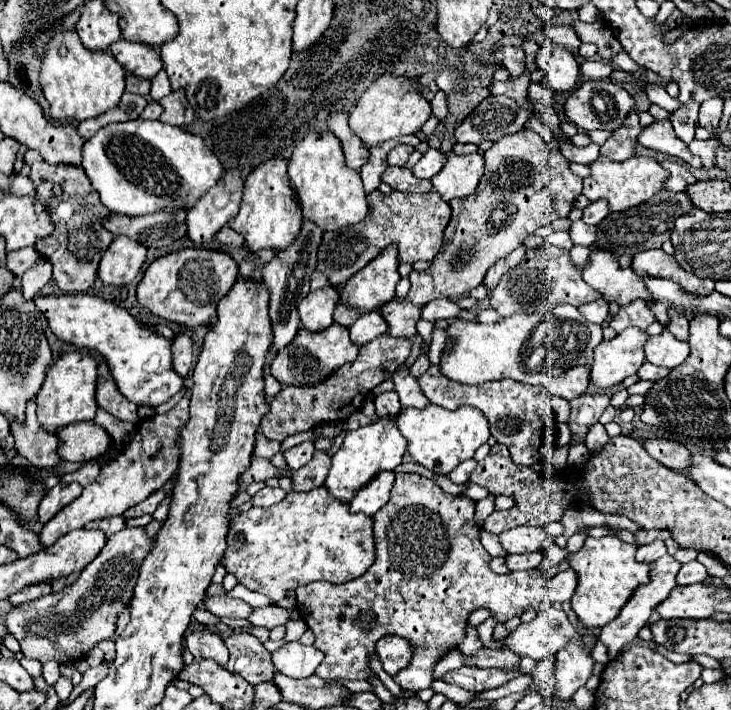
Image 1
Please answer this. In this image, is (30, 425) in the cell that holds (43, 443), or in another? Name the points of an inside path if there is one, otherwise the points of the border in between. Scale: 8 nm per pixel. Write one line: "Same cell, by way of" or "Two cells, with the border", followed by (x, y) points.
Same cell, by way of (39, 442)

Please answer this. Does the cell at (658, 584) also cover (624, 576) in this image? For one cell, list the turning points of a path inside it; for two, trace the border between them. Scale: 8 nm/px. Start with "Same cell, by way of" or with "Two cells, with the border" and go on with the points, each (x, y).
Two cells, with the border (601, 628), (617, 618), (621, 608), (624, 608), (624, 605), (628, 603), (640, 585), (648, 583), (649, 564)

